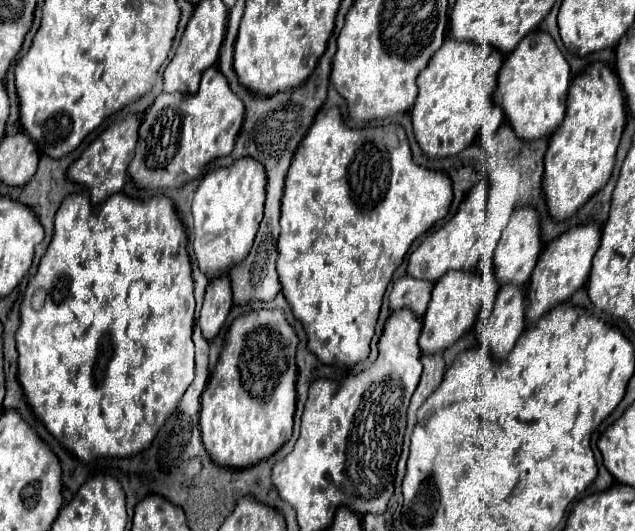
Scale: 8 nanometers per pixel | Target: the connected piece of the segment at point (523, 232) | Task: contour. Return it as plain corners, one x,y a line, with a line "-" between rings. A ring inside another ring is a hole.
521,208
515,210
509,224
505,226
501,240
495,250
495,278
501,284
513,284
513,286
525,286
529,282
529,276
537,264
537,258
541,254
541,236
539,236
539,220
537,212
533,208

